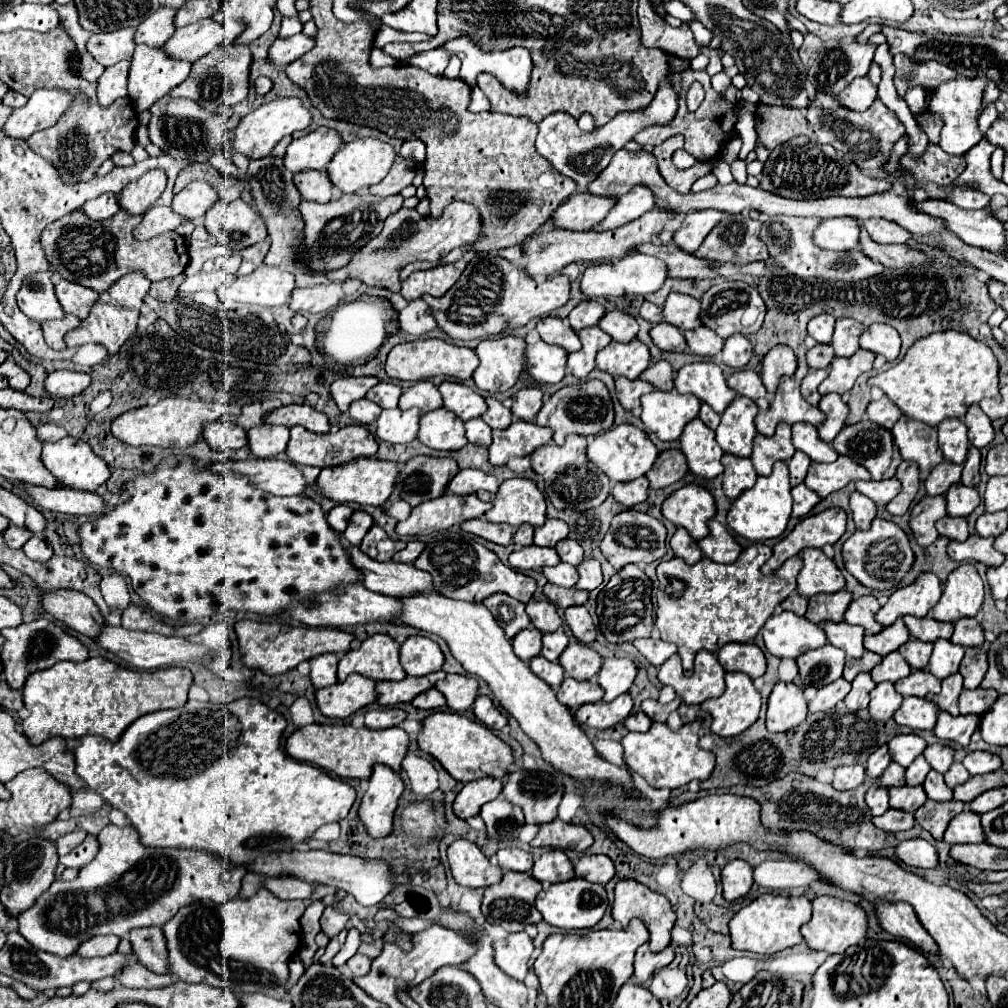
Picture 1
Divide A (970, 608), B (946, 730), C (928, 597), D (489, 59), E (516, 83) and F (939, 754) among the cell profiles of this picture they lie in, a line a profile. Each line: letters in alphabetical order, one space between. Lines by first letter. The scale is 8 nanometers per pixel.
A
B
C
D E
F

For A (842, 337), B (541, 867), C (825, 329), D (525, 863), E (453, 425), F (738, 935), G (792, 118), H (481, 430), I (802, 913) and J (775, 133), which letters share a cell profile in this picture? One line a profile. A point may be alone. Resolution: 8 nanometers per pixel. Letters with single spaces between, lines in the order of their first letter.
A
B
C
D
E
F I
G J
H

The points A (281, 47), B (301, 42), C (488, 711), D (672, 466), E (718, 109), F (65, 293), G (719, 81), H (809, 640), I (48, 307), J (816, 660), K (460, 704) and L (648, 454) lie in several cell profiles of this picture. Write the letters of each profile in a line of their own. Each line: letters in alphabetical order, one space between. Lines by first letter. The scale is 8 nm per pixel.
A B
C
D
E
F
G
H
I
J
K
L

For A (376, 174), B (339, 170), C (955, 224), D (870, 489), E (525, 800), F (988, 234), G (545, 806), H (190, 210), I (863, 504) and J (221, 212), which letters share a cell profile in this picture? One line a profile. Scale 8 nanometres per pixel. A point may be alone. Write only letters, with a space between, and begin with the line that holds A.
A B
C F
D
E G
H
I
J

